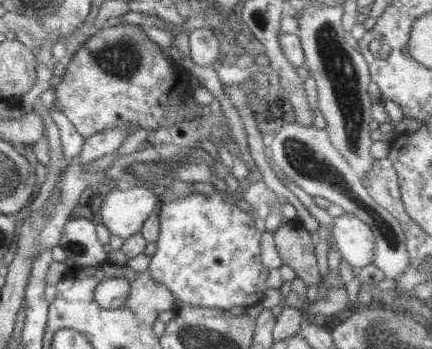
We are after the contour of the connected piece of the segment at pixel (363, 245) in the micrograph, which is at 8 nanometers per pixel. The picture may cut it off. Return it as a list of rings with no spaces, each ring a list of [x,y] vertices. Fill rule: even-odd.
[[[352,213],[334,217],[331,225],[333,246],[341,260],[352,268],[362,268],[372,264],[373,237],[370,228]]]

